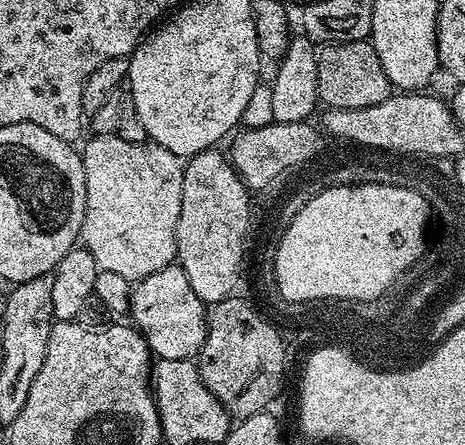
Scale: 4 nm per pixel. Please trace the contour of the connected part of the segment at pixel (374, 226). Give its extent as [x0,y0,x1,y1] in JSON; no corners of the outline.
[273,184,423,301]

